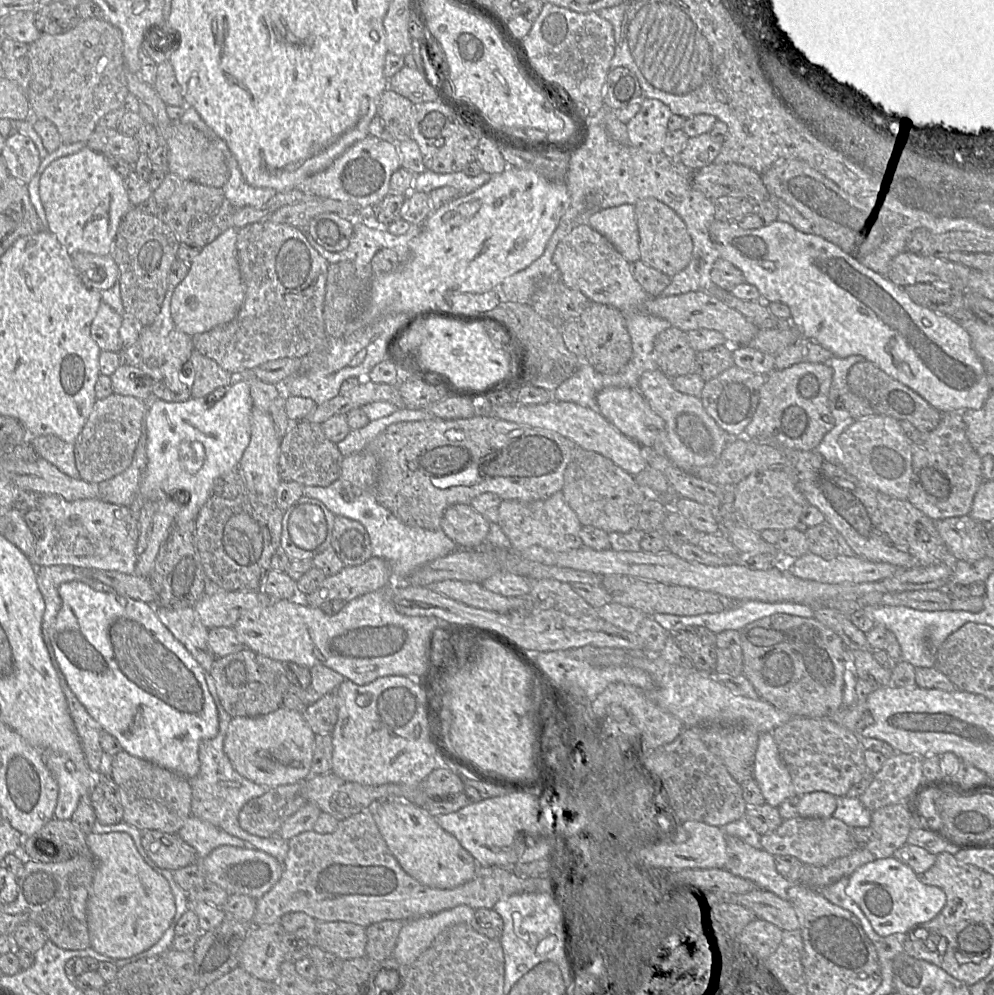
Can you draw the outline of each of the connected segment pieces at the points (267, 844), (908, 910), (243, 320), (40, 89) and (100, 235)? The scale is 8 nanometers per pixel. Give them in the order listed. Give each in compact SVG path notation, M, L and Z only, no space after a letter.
M209 672L204 673L204 679L208 690L213 698L218 714L218 733L215 737L203 740L198 747L200 768L198 774L189 779L192 791L191 815L208 822L213 826L225 831L231 836L248 841L255 849L267 853L280 863L283 863L288 852L288 841L275 835L269 838L254 836L245 832L238 823L238 815L242 807L251 799L264 795L269 788L258 785L242 777L232 766L224 752L224 739L232 720L225 711L217 695L214 679Z
M896 858L866 863L849 876L846 894L860 907L874 931L881 937L917 932L919 924L935 918L946 905L946 894L939 887L920 881L914 870Z
M264 219L239 229L236 247L245 288L242 307L231 322L192 336L194 349L214 360L234 377L249 374L269 361L303 358L311 352L327 353L329 336L325 329L323 307L330 263L312 247L305 230Z
M103 18L82 20L64 34L41 34L29 45L27 59L30 63L30 83L25 91L33 119L45 119L57 128L62 143L87 142L99 120L109 112L126 111L124 104L128 90L124 43L119 28Z
M85 146L77 153L54 160L41 175L39 193L48 221L48 231L56 236L70 256L77 252L110 255L119 225L133 207L125 189L124 178L110 166L108 158Z

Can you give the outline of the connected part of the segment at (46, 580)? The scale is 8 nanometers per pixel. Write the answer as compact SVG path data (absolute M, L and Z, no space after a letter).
M56 565L36 567L36 581L45 603L42 623L43 638L45 632L49 633L61 609L62 600L58 590L62 583L81 581L97 591L113 592L111 587L89 577L87 572L82 571L81 568L72 566Z

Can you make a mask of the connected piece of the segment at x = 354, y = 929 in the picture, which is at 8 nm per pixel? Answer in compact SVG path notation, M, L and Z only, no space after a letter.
M317 921L317 946L344 961L366 957L366 942L366 928L361 925Z

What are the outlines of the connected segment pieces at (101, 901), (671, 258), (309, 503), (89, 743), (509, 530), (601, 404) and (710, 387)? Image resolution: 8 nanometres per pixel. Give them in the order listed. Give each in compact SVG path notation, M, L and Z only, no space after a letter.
M89 833L86 844L95 861L86 906L90 947L115 959L148 950L160 940L176 913L168 881L144 861L127 833Z
M655 198L642 199L634 206L639 232L640 260L673 277L689 264L692 257L693 243L685 223L675 211Z
M302 496L283 512L280 548L290 561L312 560L331 546L335 515L319 500Z
M57 672L57 675L87 764L90 770L97 775L103 754L103 749L100 745L102 727L88 714L84 706L71 691L63 673Z
M562 491L546 499L531 502L502 500L498 513L498 524L508 537L514 551L522 551L531 546L540 546L551 551L566 551L583 544L579 536L582 524L565 501Z
M607 387L596 395L597 410L614 427L643 447L653 447L665 427L638 389Z
M733 365L705 383L700 400L707 413L730 438L740 437L744 435L747 425L753 418L759 403L760 389L765 380L765 375Z

